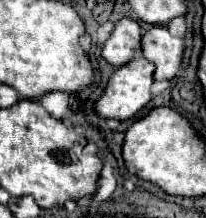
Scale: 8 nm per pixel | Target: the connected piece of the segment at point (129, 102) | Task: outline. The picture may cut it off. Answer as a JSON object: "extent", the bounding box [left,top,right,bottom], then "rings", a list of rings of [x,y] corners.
{"extent":[97,57,155,119],"rings":[[[137,57],[119,67],[103,97],[97,101],[97,113],[103,119],[133,119],[151,99],[155,65],[145,57]]]}

